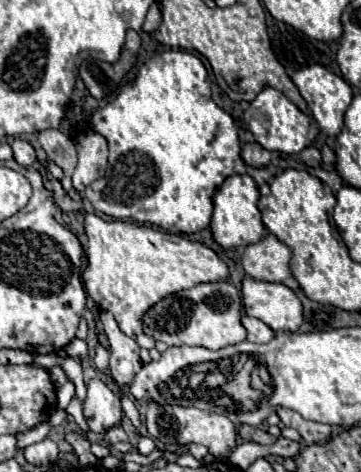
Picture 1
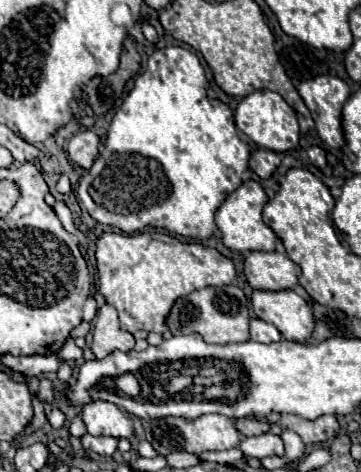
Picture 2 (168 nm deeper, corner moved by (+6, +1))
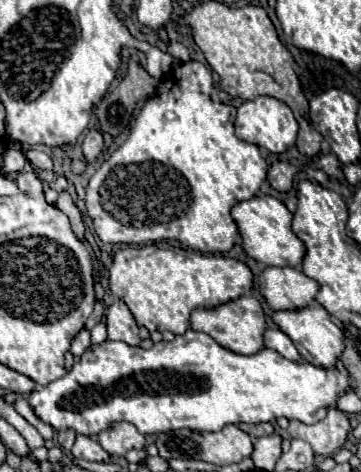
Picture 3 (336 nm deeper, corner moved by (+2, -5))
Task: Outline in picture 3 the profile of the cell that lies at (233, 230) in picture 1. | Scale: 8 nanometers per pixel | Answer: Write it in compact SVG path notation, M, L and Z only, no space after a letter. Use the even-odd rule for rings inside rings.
M256 196L252 200L236 204L232 210L232 218L238 224L246 254L252 256L256 262L262 262L264 266L290 266L290 268L302 266L306 246L292 232L292 212L280 200L272 196Z

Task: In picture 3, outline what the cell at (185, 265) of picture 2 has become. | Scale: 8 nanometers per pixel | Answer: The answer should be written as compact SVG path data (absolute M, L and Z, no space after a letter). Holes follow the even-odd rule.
M156 244L126 246L114 254L110 268L110 290L122 298L134 314L138 326L146 326L150 332L170 330L184 334L190 328L190 314L196 308L216 308L244 294L250 294L254 286L252 270L234 258L206 256L194 252L192 256L182 248L158 248Z

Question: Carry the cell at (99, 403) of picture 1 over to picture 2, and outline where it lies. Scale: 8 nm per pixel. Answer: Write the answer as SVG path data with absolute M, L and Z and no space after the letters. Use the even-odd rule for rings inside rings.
M106 400L88 402L82 408L82 420L86 424L86 432L92 436L130 438L134 434L130 418L124 416L116 404Z

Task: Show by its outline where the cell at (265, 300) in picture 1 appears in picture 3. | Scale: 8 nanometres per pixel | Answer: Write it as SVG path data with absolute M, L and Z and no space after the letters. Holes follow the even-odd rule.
M306 306L300 310L282 310L274 312L274 322L280 326L282 332L286 332L292 342L296 344L302 358L314 366L320 368L336 368L342 352L344 352L344 330L336 326L330 318L330 314L322 306Z

